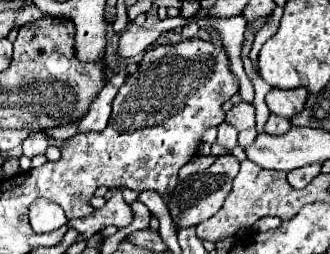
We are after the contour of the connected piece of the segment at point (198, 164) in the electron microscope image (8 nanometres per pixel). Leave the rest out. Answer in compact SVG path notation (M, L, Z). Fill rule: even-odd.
M213 155L193 157L178 173L178 179L184 180L194 173L202 173L206 171L210 165L216 161L217 157Z

